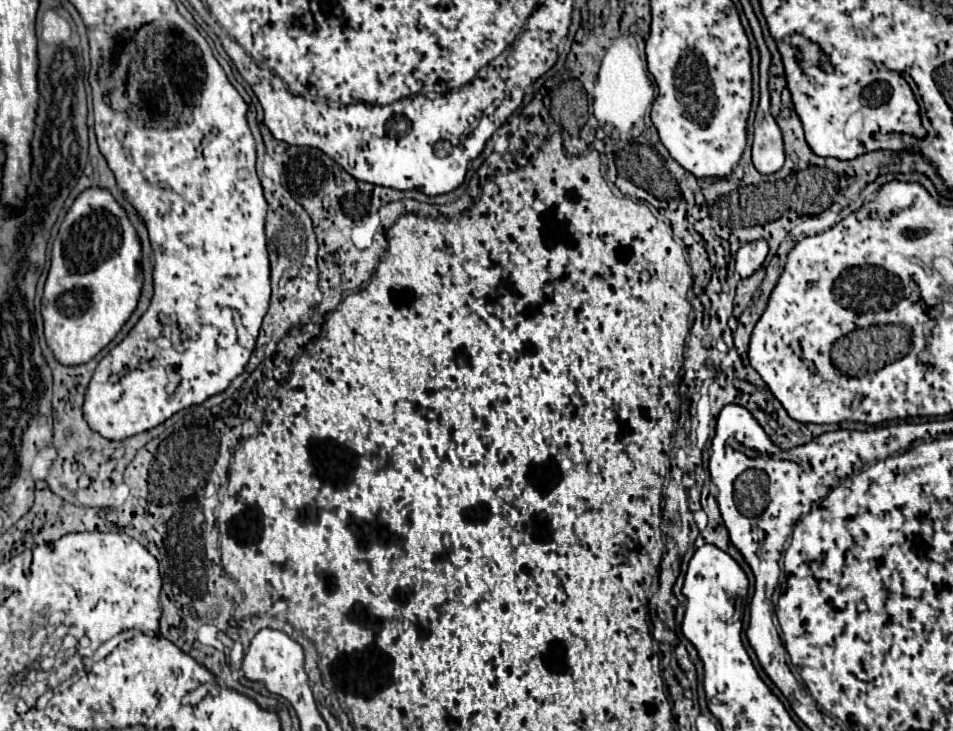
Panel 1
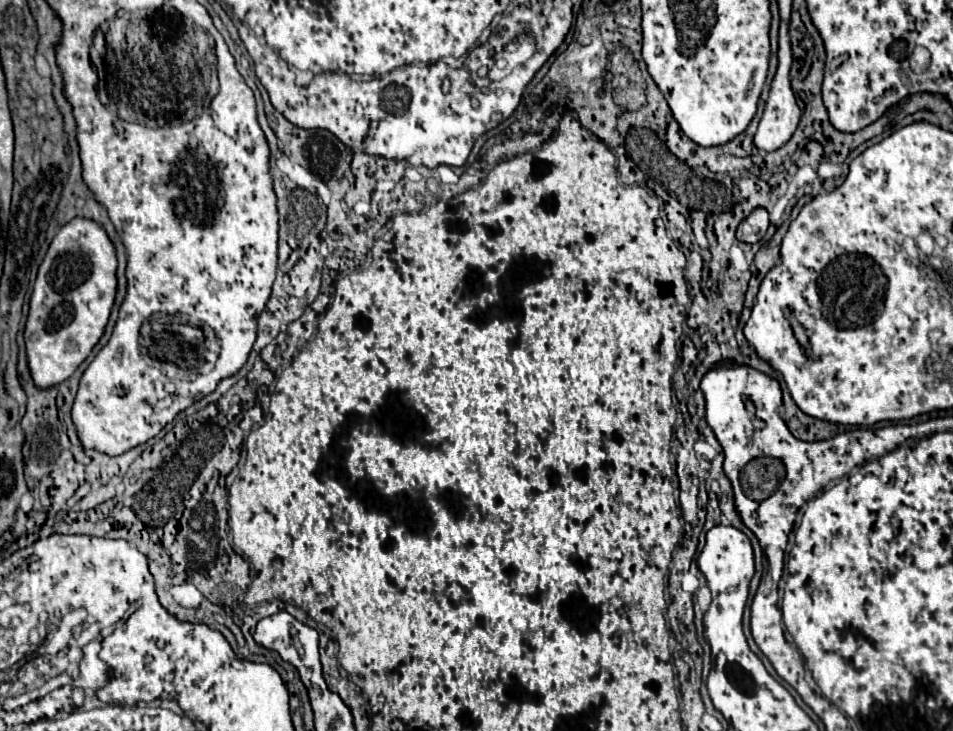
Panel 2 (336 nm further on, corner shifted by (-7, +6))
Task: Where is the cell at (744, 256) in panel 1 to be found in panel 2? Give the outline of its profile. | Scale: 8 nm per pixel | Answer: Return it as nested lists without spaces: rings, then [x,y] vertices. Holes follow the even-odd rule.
[[[756,208],[748,218],[740,222],[736,238],[746,244],[756,244],[764,238],[766,230],[768,230],[768,212],[764,208]]]

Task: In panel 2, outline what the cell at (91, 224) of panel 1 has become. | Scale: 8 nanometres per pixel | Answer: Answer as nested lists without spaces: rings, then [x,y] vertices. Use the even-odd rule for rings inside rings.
[[[70,220],[54,236],[38,270],[24,330],[28,366],[38,388],[50,388],[70,378],[102,338],[116,300],[116,270],[116,248],[102,224]]]

